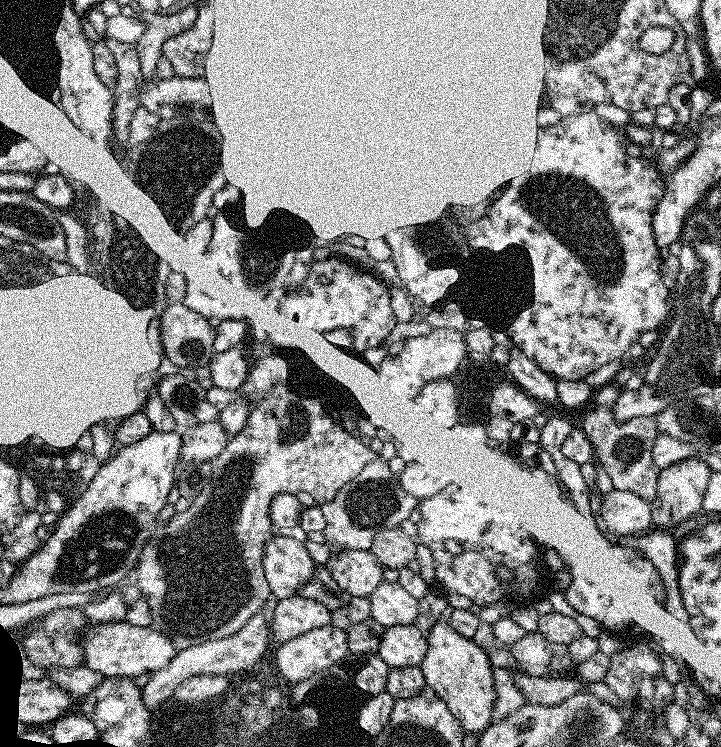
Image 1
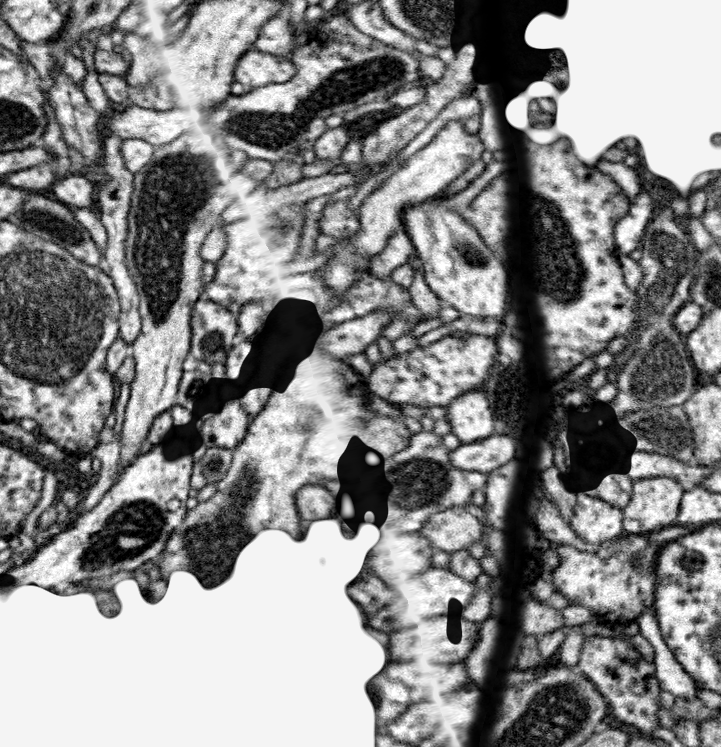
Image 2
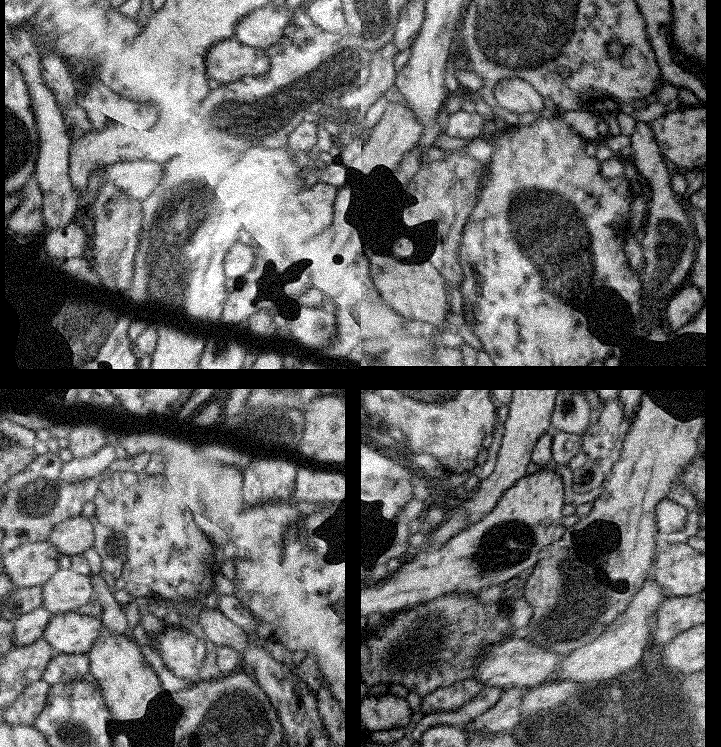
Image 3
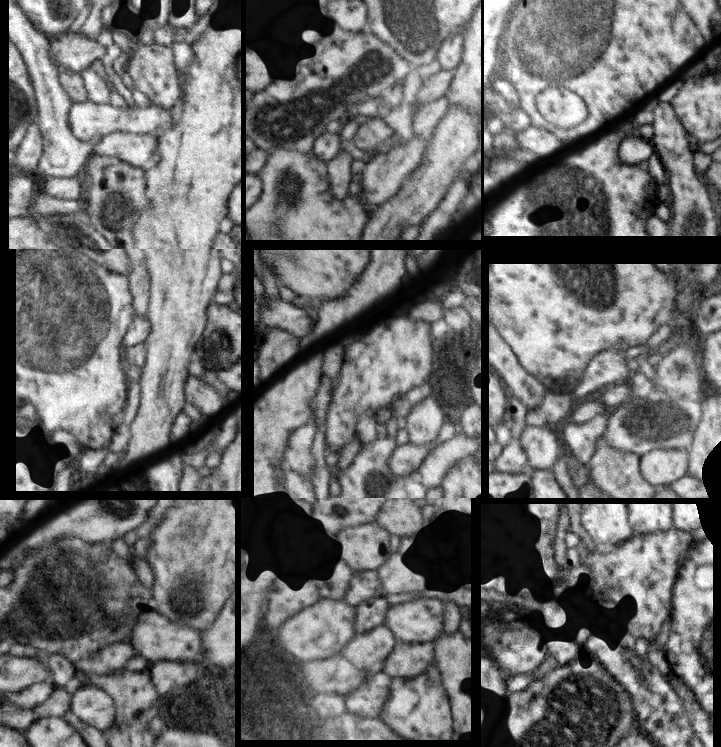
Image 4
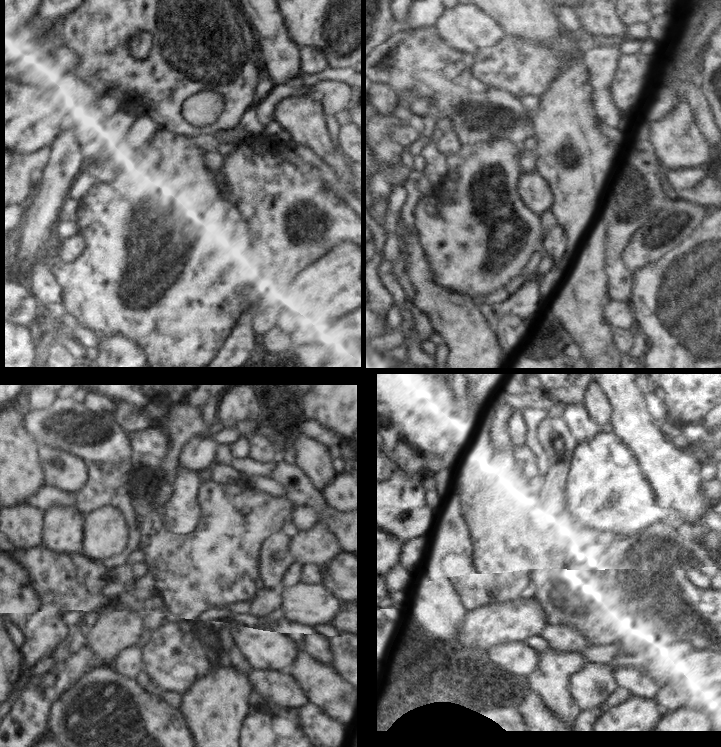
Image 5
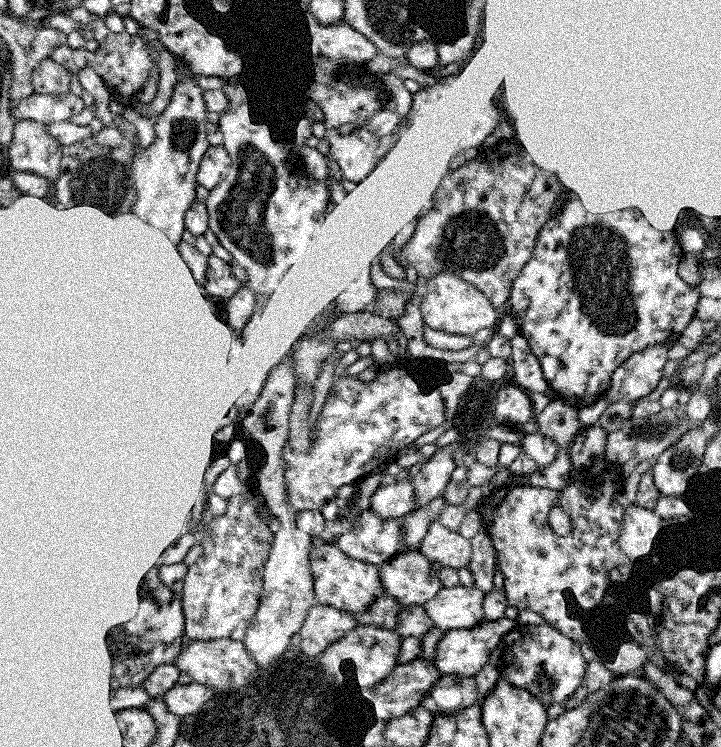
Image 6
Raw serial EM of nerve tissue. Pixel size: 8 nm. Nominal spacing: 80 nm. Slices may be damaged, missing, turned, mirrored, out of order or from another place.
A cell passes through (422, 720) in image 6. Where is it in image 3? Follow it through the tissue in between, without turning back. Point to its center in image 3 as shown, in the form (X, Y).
(32, 704)

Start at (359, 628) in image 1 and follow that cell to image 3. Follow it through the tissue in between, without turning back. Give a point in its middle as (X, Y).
(31, 627)

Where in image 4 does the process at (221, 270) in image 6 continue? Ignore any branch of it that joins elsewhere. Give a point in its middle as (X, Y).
(277, 314)

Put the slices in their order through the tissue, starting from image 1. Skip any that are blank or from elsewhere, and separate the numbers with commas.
1, 2, 3, 4, 5, 6

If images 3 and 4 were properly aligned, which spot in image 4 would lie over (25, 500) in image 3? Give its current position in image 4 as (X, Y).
(368, 484)

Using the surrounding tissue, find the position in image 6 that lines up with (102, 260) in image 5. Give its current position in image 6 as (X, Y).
(658, 286)

